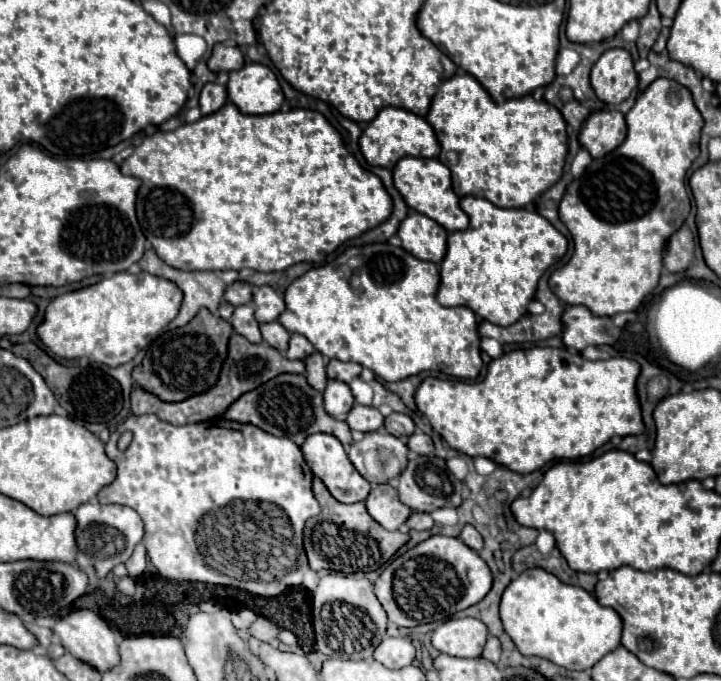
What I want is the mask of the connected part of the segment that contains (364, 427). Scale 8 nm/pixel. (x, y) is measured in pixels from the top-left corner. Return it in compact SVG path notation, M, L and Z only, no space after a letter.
M355 405L351 409L351 413L347 415L347 423L351 429L369 433L369 431L377 431L379 427L383 429L383 421L385 417L375 409L375 407L363 407L363 405Z

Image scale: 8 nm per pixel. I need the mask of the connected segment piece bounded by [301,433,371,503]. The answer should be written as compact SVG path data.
M315 433L315 435L309 435L307 441L303 443L301 447L303 451L303 457L307 461L307 465L311 467L313 475L319 477L325 487L329 489L329 493L341 501L341 503L357 503L357 501L365 501L367 495L369 495L369 483L361 477L361 473L353 467L353 463L349 461L343 445L339 443L337 437L333 435L327 435L327 433Z

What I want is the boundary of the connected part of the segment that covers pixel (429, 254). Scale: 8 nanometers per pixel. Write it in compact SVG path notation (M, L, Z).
M411 213L403 219L397 235L403 241L403 249L407 249L413 257L423 261L441 263L447 251L447 229L443 229L437 221L429 219L423 213Z

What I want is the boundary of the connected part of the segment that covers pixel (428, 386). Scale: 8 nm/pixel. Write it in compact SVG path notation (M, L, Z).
M531 347L529 351L509 351L491 361L487 377L481 383L427 377L415 393L415 403L417 409L431 421L433 429L459 453L471 457L483 455L511 471L533 473L555 459L591 455L615 435L627 437L643 433L645 425L635 389L639 371L639 363L627 357L589 361L569 349Z

